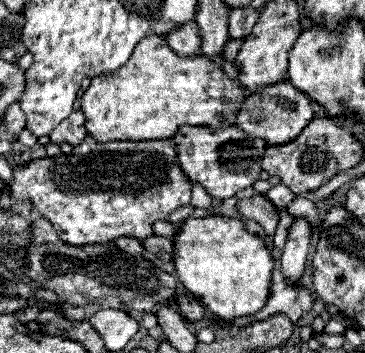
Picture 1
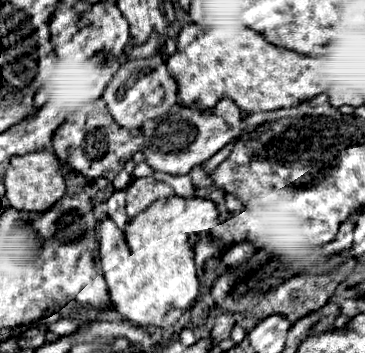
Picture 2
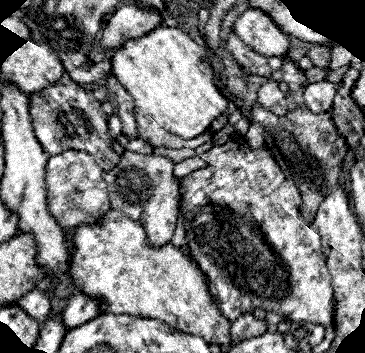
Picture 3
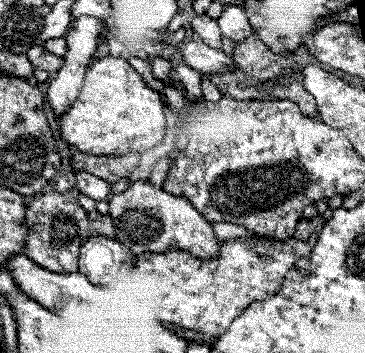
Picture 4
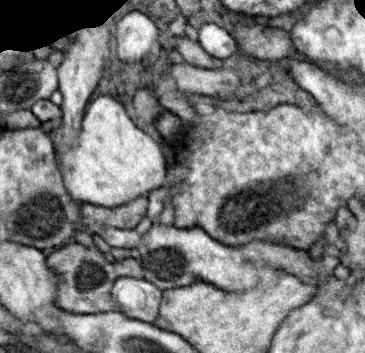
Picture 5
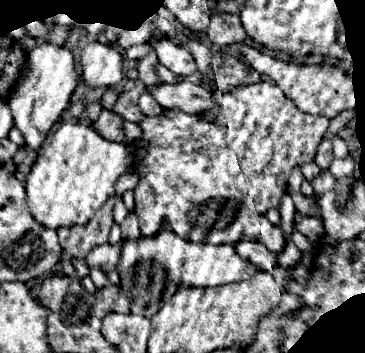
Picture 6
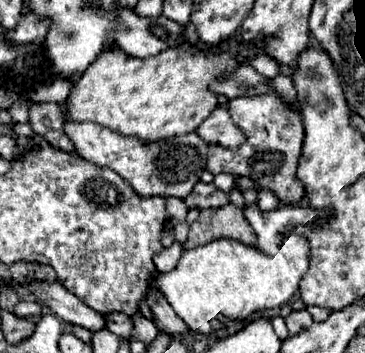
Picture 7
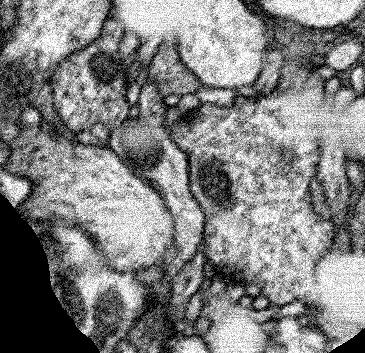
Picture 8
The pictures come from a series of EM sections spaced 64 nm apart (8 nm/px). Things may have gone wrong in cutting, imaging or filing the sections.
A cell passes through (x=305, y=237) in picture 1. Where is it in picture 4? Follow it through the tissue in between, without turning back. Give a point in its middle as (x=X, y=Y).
(x=83, y=36)

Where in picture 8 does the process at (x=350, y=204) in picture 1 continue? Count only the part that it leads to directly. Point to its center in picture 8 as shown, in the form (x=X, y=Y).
(x=60, y=17)

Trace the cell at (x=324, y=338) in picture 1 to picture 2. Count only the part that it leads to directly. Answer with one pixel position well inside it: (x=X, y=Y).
(x=51, y=350)

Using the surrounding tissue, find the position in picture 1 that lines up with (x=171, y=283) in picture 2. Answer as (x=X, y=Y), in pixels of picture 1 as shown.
(x=214, y=283)

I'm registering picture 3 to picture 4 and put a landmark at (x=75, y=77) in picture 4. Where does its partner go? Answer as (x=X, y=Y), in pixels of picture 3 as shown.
(x=154, y=21)

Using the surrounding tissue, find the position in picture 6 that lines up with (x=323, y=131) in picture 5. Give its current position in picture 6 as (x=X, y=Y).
(x=274, y=101)

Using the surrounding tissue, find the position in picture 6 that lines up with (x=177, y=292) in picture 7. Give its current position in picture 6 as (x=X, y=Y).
(x=105, y=156)

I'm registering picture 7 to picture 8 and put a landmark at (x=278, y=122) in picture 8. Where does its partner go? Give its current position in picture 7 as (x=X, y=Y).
(x=117, y=286)

